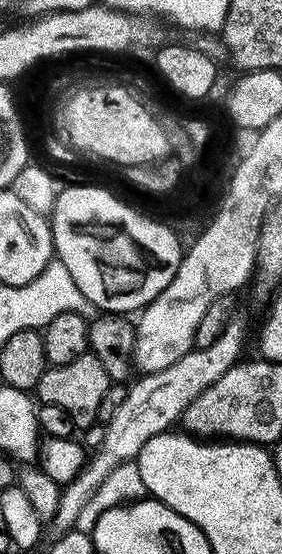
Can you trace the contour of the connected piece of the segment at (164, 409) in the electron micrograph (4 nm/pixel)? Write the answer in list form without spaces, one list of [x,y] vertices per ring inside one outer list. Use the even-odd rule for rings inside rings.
[[[234,315],[226,323],[222,335],[214,343],[210,343],[210,347],[193,347],[186,355],[182,355],[182,359],[178,359],[178,363],[170,363],[166,371],[145,373],[139,378],[141,381],[133,380],[128,385],[125,401],[120,404],[118,411],[114,411],[114,419],[103,426],[104,437],[87,458],[84,470],[69,485],[61,488],[58,511],[50,519],[53,534],[63,535],[76,529],[79,512],[82,507],[86,507],[86,503],[90,503],[90,495],[94,495],[94,491],[102,487],[106,475],[110,475],[110,471],[114,471],[125,461],[139,458],[140,449],[146,447],[150,439],[154,439],[159,433],[169,432],[175,426],[172,424],[175,421],[177,424],[183,418],[186,407],[190,407],[190,403],[194,403],[194,399],[198,399],[198,395],[202,395],[202,391],[206,391],[210,383],[222,379],[222,375],[226,375],[226,371],[230,371],[230,367],[241,360],[243,353],[240,352],[244,349],[244,340],[247,337],[247,323],[240,315]]]

